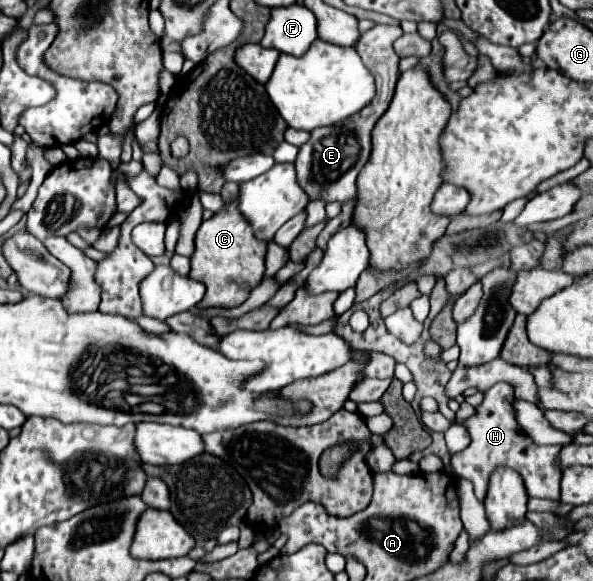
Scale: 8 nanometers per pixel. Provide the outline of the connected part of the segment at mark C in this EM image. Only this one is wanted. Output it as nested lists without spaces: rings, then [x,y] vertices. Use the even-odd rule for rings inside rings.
[[[232,202],[228,208],[222,208],[210,220],[202,222],[196,234],[196,252],[192,256],[192,270],[188,276],[206,286],[206,294],[196,306],[198,310],[236,308],[248,298],[248,292],[256,288],[264,278],[266,242],[254,236],[252,226],[244,220],[236,206],[238,202]]]

